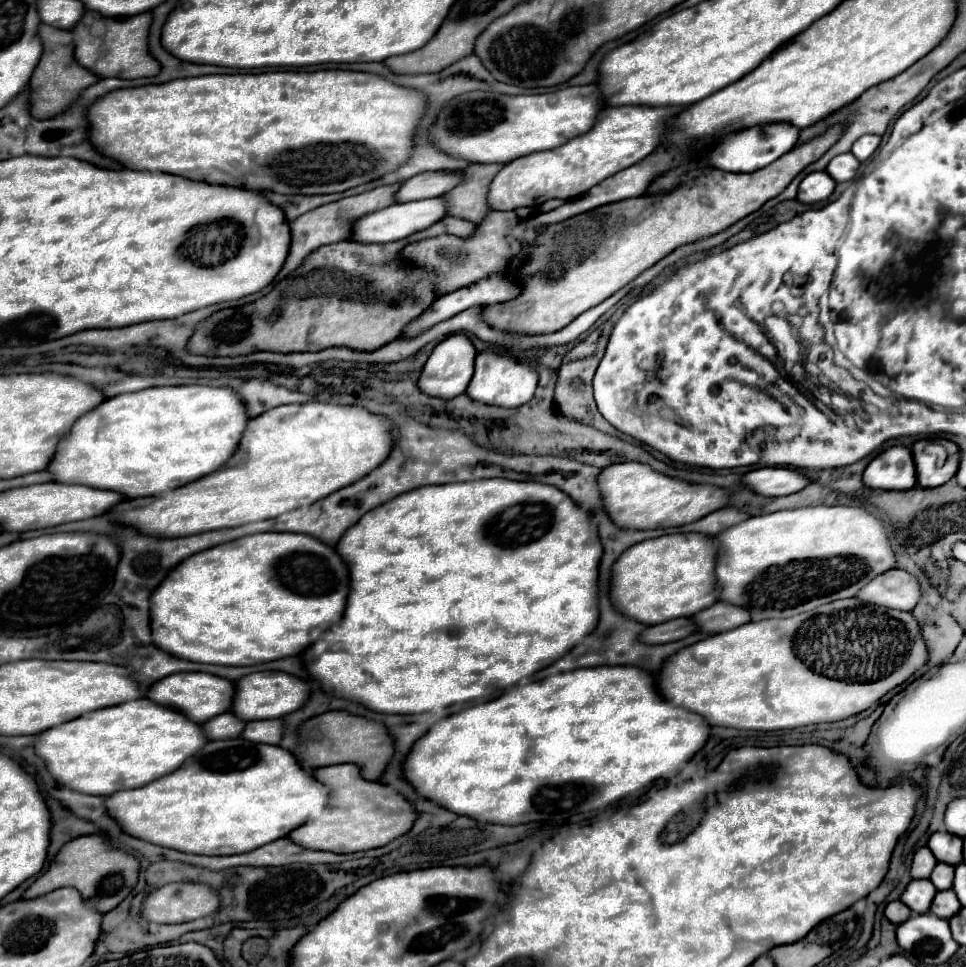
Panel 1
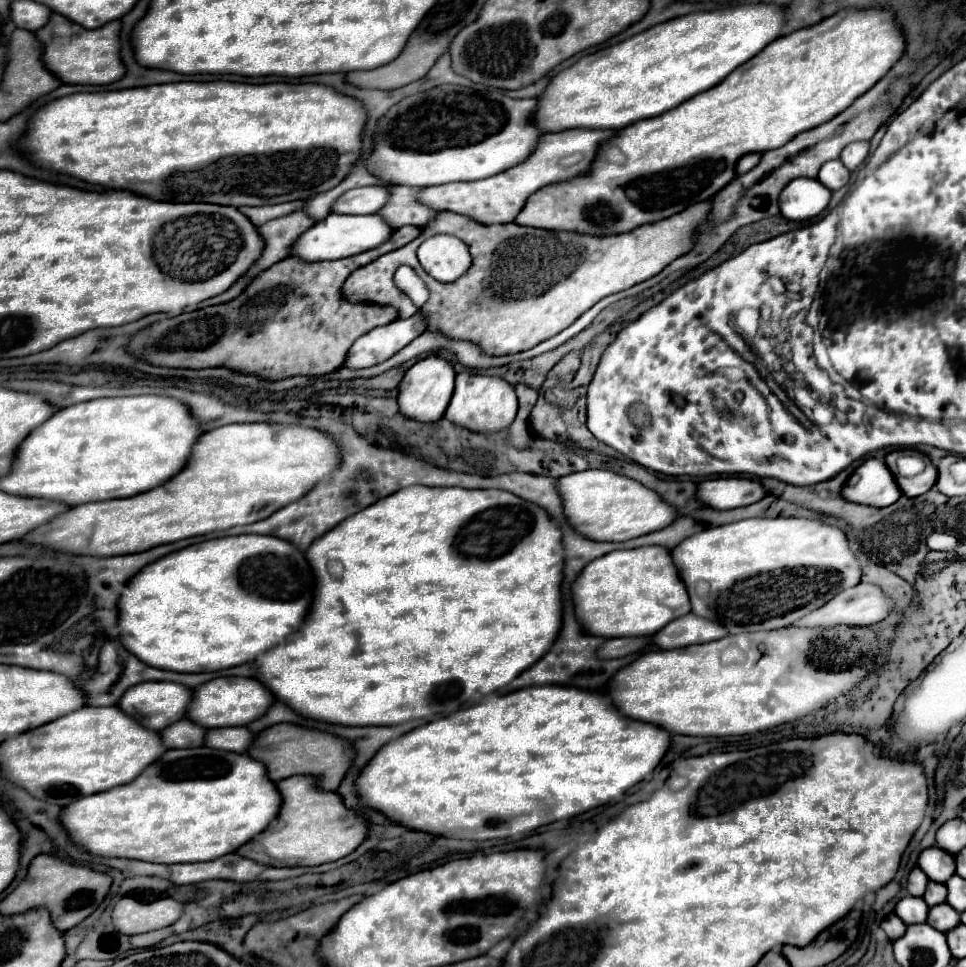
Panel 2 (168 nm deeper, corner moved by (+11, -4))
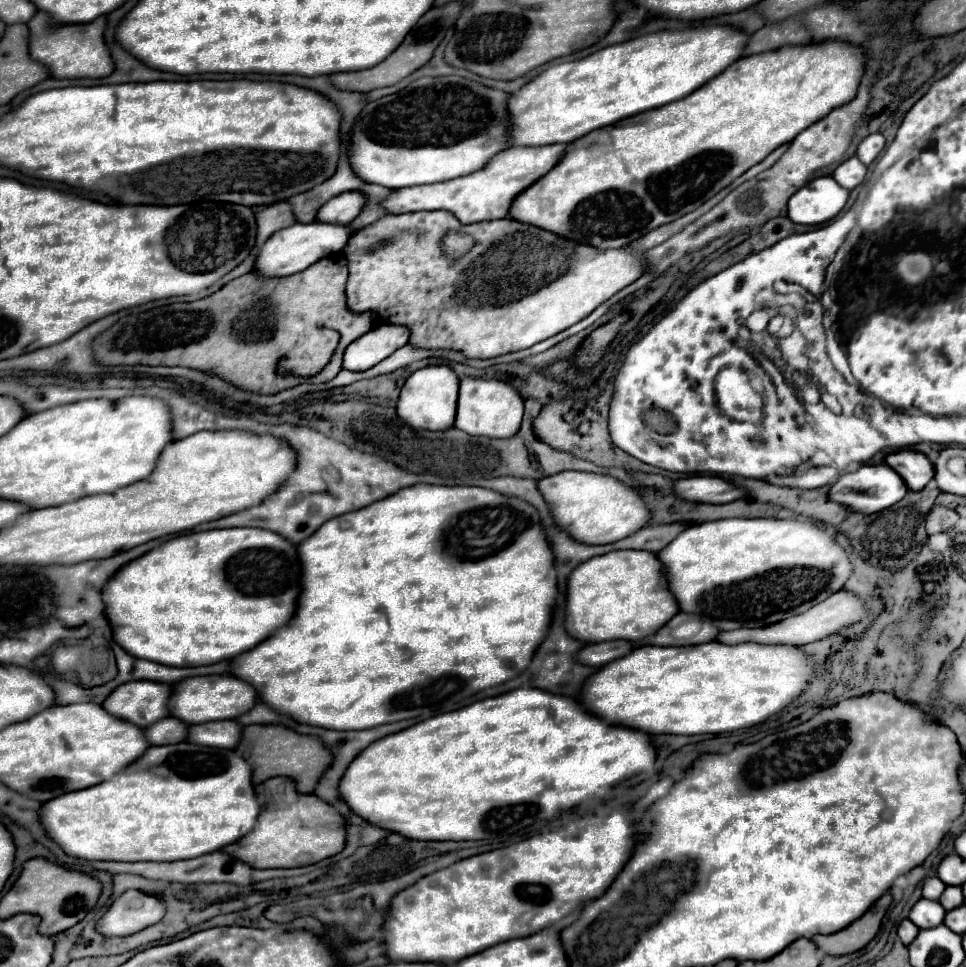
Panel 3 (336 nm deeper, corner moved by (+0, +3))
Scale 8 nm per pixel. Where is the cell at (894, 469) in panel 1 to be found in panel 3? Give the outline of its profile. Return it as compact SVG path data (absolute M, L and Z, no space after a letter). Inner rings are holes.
M864 464L856 472L844 474L836 484L832 484L830 498L834 502L844 504L850 510L874 514L874 512L880 512L880 510L896 504L898 500L902 500L906 496L906 492L908 492L906 484L900 480L900 476L896 472L892 472L892 468L888 468L888 464L876 464L876 466Z

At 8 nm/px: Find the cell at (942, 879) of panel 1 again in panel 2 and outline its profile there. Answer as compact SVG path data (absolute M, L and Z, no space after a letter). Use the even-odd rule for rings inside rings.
M929 881L929 887L927 887L927 891L925 891L923 899L925 899L925 903L927 903L929 907L935 907L935 905L945 903L945 901L947 901L947 891L945 891L945 885Z

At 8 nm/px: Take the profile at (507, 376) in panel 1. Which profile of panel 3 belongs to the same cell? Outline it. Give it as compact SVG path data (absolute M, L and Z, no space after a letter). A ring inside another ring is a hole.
M466 376L460 382L460 398L454 426L468 432L470 436L488 436L488 438L510 438L520 430L524 414L524 400L520 392L502 380L486 380Z

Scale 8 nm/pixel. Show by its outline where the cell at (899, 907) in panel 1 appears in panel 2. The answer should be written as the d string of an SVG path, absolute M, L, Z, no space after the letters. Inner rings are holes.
M889 915L883 923L881 923L881 929L887 933L887 937L891 939L891 941L895 941L895 939L899 939L901 935L905 935L905 923L897 917L897 915Z

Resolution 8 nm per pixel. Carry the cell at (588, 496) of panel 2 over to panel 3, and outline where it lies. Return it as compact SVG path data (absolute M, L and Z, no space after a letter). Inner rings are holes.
M566 470L540 478L538 488L544 500L550 504L554 522L578 542L610 544L632 536L636 530L642 530L648 524L648 508L644 508L640 492L636 492L636 488L628 488L628 484L620 484L620 480L608 474Z

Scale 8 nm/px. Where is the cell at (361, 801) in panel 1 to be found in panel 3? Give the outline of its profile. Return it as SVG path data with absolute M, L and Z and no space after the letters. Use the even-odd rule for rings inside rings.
M270 778L256 786L262 802L262 812L256 826L238 842L224 848L230 856L254 868L296 868L316 864L330 858L346 846L346 820L330 804L316 798L316 794L296 792L292 778Z

